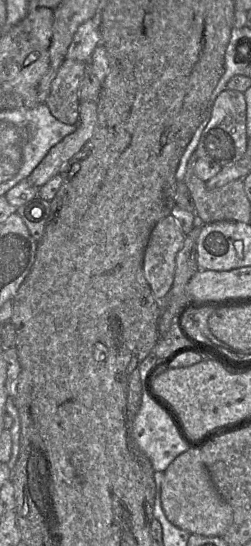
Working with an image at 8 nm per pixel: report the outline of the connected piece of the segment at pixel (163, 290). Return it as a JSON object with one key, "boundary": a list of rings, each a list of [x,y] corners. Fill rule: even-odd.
{"boundary":[[[171,215],[161,219],[152,229],[144,254],[143,271],[157,301],[164,300],[172,287],[176,256],[185,237]]]}

